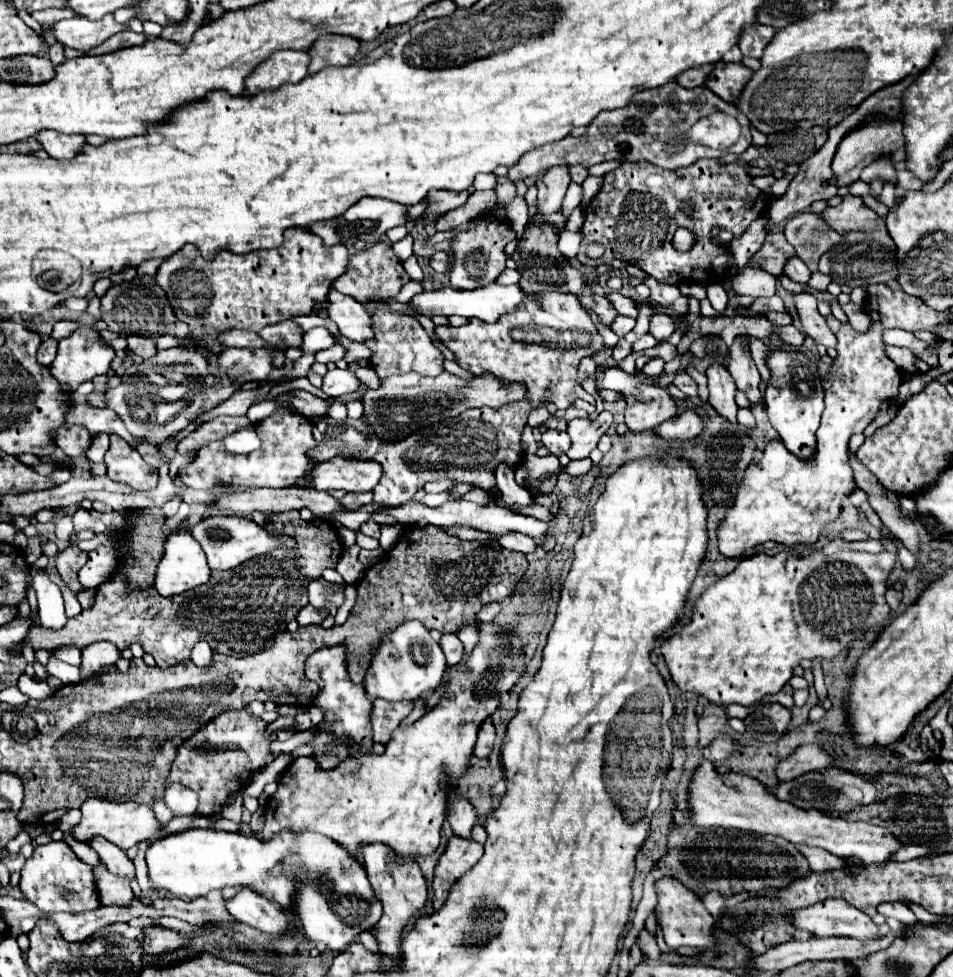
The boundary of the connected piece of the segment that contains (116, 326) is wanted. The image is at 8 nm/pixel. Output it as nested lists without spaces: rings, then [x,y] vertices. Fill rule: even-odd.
[[[135,282],[131,284],[119,284],[119,286],[111,286],[107,290],[107,294],[101,298],[101,320],[105,320],[107,328],[115,334],[139,334],[139,336],[161,336],[165,334],[173,324],[175,324],[175,314],[165,300],[155,300],[147,290],[135,286]]]

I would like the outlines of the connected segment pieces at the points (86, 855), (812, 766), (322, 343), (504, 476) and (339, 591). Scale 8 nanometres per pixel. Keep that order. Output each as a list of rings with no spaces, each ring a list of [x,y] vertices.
[[[65,834],[65,842],[71,846],[71,850],[75,852],[75,856],[77,856],[79,860],[83,860],[85,864],[89,864],[89,866],[97,866],[97,864],[101,864],[101,860],[97,858],[97,852],[93,852],[91,846],[87,846],[87,844],[79,844],[79,842],[71,840],[71,836],[67,836],[67,834]]]
[[[803,744],[789,758],[777,764],[775,776],[779,780],[793,780],[805,772],[831,768],[831,766],[833,766],[831,756],[827,756],[821,748],[817,748],[815,744]]]
[[[311,328],[311,330],[305,332],[301,348],[303,348],[305,354],[315,354],[323,348],[333,346],[333,344],[335,344],[335,340],[333,340],[333,336],[329,334],[327,328]]]
[[[501,464],[497,466],[495,470],[495,476],[497,476],[497,490],[499,490],[499,498],[503,502],[505,508],[523,508],[523,506],[529,506],[533,504],[533,496],[529,490],[525,488],[519,488],[515,484],[515,472],[507,466],[507,464]]]
[[[323,578],[313,580],[309,584],[309,602],[319,610],[323,608],[325,602],[333,602],[335,606],[341,606],[343,604],[343,588],[337,584],[325,582]]]

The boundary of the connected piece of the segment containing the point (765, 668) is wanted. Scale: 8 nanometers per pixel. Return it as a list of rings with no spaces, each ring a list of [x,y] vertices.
[[[882,540],[885,552],[867,554],[851,552],[847,562],[825,562],[821,554],[797,558],[787,554],[765,556],[753,554],[739,562],[739,566],[709,586],[695,602],[691,622],[679,634],[669,636],[661,644],[661,654],[671,672],[673,682],[681,692],[695,692],[705,696],[711,704],[727,708],[729,704],[751,706],[765,694],[777,694],[793,676],[793,668],[805,658],[835,658],[849,642],[861,638],[869,628],[881,626],[889,620],[889,604],[885,602],[887,576],[898,560],[898,547]]]

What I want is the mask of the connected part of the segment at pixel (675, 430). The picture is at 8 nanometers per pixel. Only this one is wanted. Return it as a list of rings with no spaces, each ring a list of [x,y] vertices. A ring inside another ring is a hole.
[[[685,410],[681,416],[675,416],[667,422],[661,422],[653,428],[653,432],[663,440],[687,440],[695,438],[703,430],[703,420],[693,412]]]

